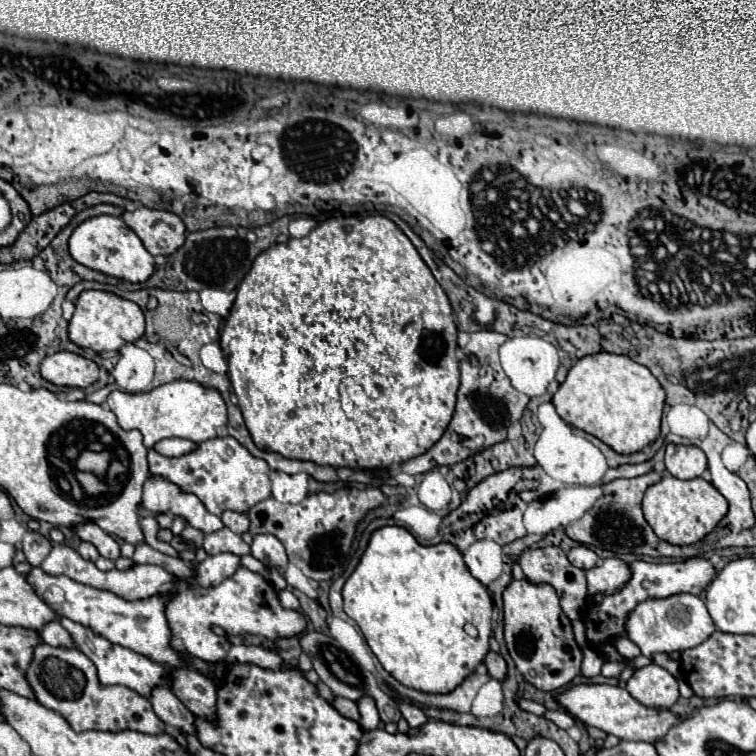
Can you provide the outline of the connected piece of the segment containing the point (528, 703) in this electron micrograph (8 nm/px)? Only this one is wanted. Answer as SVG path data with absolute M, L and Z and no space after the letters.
M522 697L518 698L518 705L521 709L538 716L543 716L546 711L546 708L543 705Z

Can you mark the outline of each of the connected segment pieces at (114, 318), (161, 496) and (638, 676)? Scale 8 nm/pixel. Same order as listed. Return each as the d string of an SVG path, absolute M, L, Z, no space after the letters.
M82 291L76 301L76 311L68 321L68 335L80 347L94 349L96 353L118 351L126 343L134 343L144 335L144 313L134 303L110 291Z
M162 477L146 479L142 507L152 513L174 513L186 517L192 527L202 529L204 533L214 533L224 527L220 517L212 515L194 493L186 493Z
M646 665L636 669L628 679L626 689L634 699L638 699L646 707L668 709L680 697L678 681L658 665Z

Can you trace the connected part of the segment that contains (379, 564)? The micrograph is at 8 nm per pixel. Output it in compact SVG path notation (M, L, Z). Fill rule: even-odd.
M386 525L370 535L368 547L354 573L348 577L342 589L344 611L354 619L364 633L366 643L378 657L382 667L390 671L394 679L406 687L426 693L450 693L460 685L478 663L484 661L490 651L488 639L492 633L492 599L488 589L472 577L464 565L462 553L452 543L420 545L416 537L396 525ZM464 623L476 623L478 637L470 637L464 631Z

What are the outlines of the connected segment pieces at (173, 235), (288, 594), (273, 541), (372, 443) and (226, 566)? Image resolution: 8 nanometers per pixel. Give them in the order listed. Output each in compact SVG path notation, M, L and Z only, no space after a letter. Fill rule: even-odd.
M138 207L124 211L122 219L152 255L172 255L184 243L186 227L182 219L170 211Z
M288 589L278 591L278 597L280 597L280 603L282 603L282 607L284 607L284 609L297 610L299 608L299 600L296 599L296 595L294 595L292 591L288 591Z
M270 533L266 535L256 535L252 543L252 555L260 559L262 563L268 563L272 567L278 567L280 571L286 571L288 557L284 551L284 545Z
M384 215L368 217L330 217L310 231L302 239L288 239L288 243L278 243L264 253L260 253L252 269L242 279L230 317L224 319L220 331L220 347L228 361L228 377L238 397L246 427L260 449L280 453L284 457L314 461L318 465L332 465L336 469L376 469L388 467L392 463L404 463L420 453L426 453L448 427L454 405L456 391L460 387L460 369L456 357L456 321L448 301L448 295L442 291L434 279L428 265L418 255L410 239L400 231L400 227Z
M218 553L210 555L196 567L196 579L192 583L204 585L204 587L214 587L228 579L230 575L236 573L240 567L240 557L234 553Z

